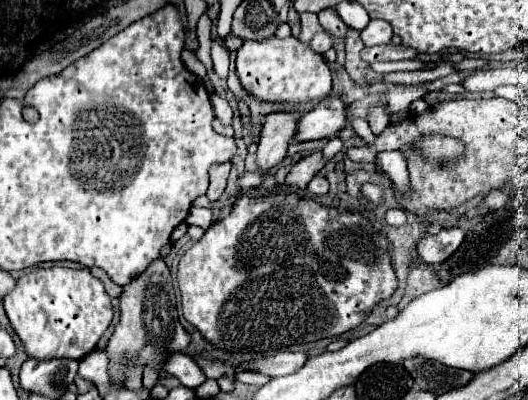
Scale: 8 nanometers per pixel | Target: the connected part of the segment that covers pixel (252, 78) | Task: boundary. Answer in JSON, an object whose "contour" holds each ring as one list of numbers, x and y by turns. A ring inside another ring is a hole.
{"contour":[[293,36,285,40,271,38,265,42,243,42,237,50,237,76,245,92,253,98,261,102,287,102,293,108,327,98,333,86,333,76,325,60]]}

